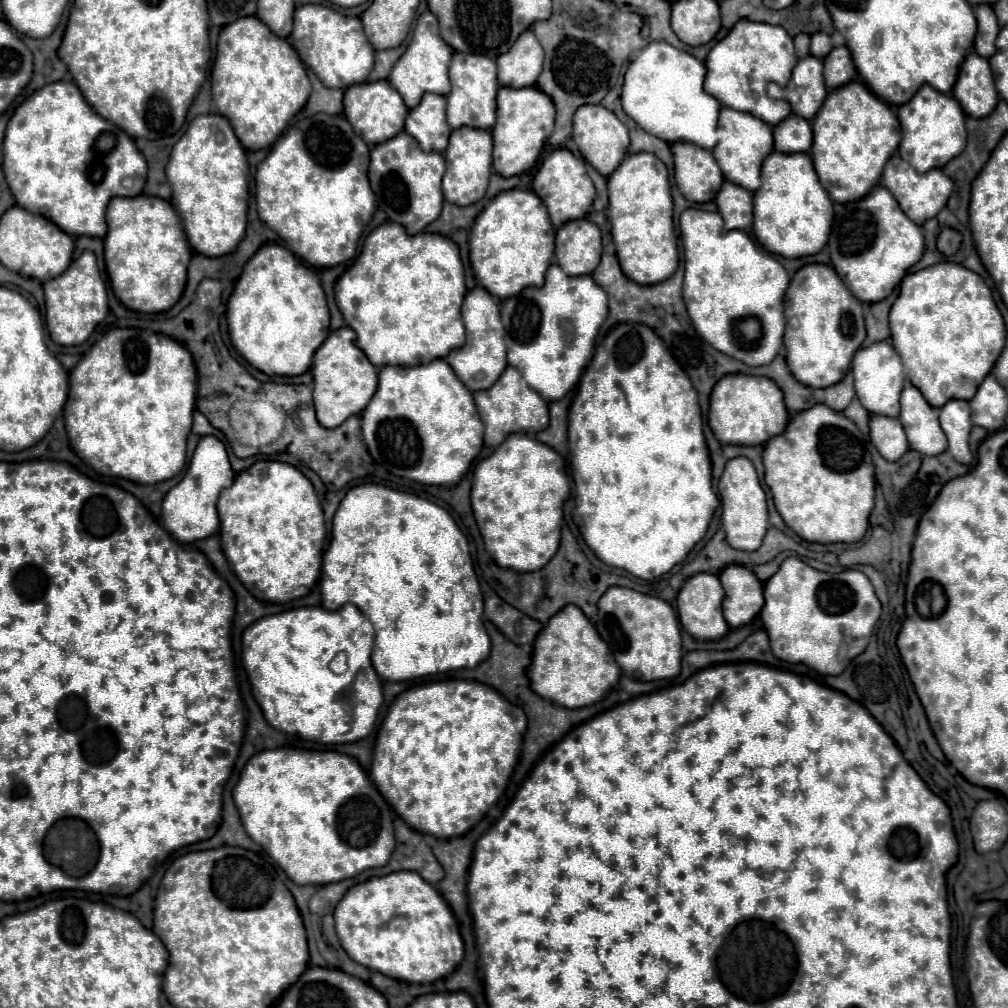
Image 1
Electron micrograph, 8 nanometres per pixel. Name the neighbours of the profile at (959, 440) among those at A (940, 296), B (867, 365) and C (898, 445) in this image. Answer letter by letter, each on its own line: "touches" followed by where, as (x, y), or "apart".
A: touches (953, 399)
B: apart
C: apart

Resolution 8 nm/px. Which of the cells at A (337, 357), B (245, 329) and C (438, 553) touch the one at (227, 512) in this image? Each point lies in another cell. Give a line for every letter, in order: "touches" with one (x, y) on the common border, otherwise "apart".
A: apart
B: apart
C: touches (321, 560)

